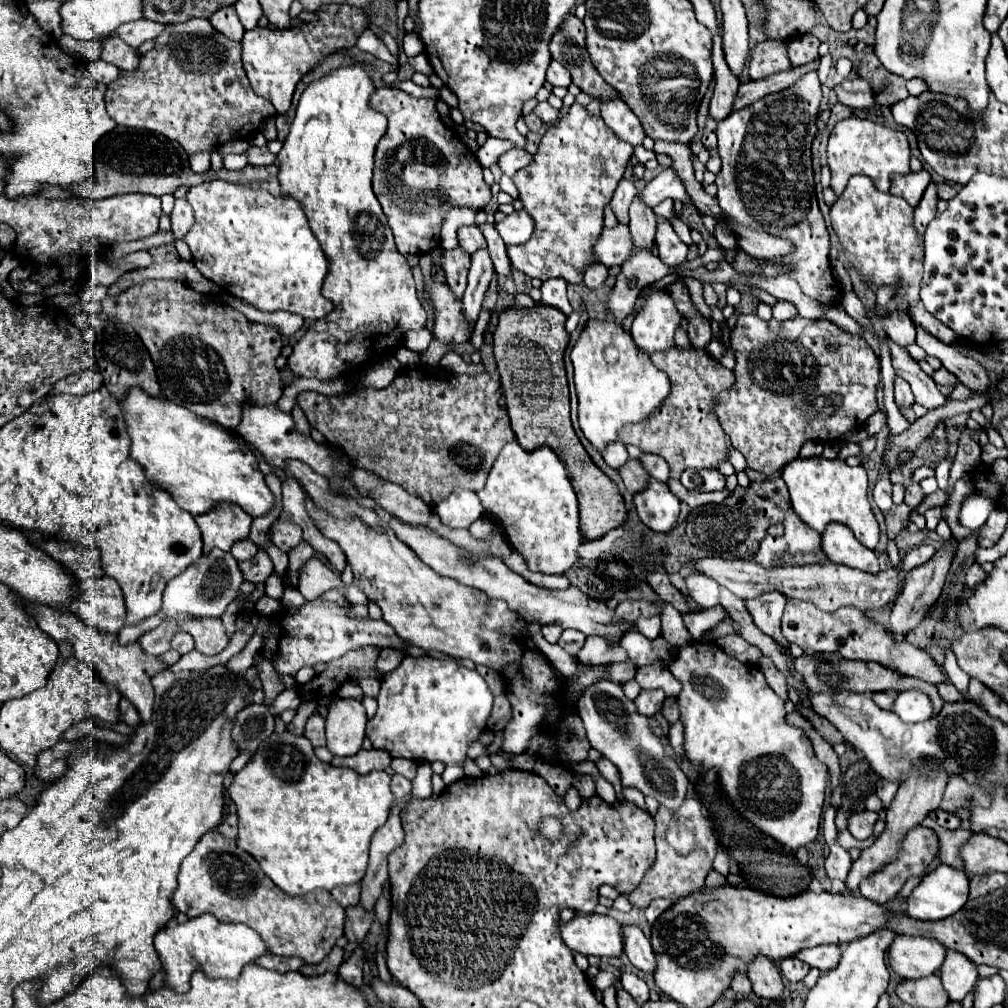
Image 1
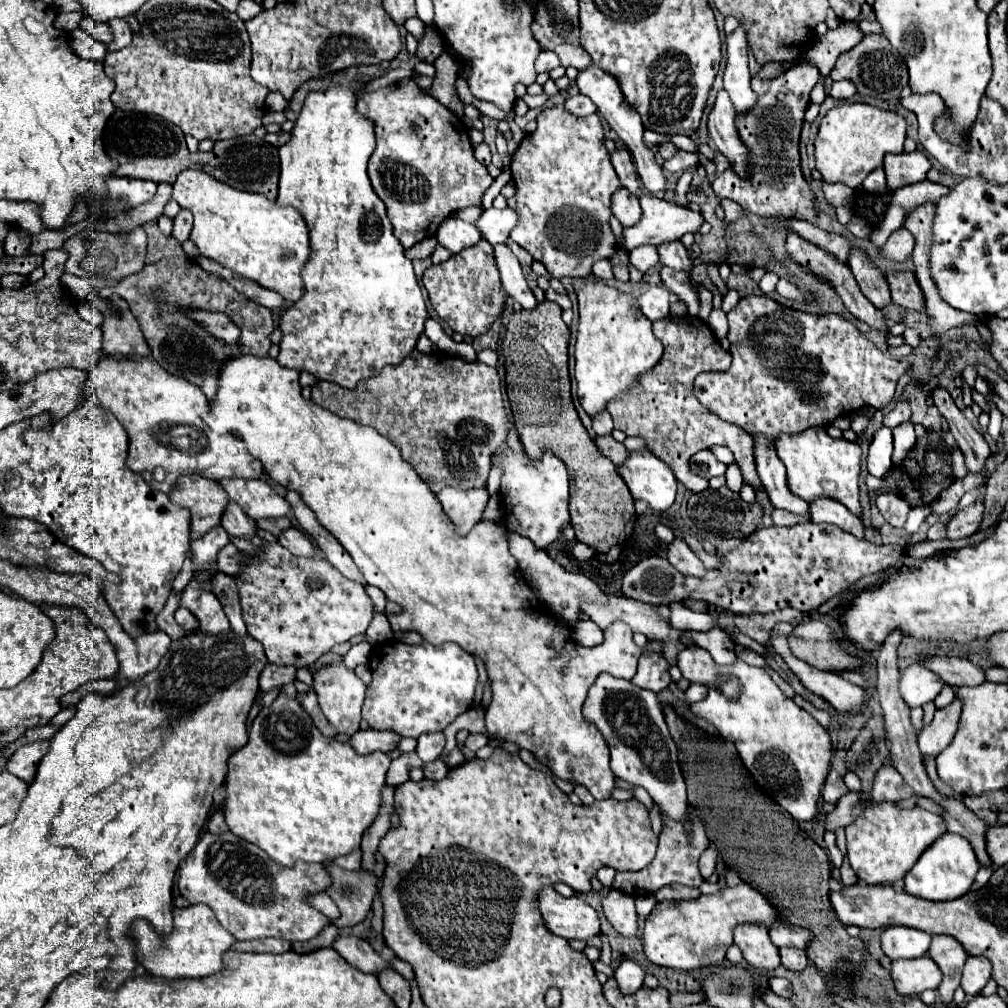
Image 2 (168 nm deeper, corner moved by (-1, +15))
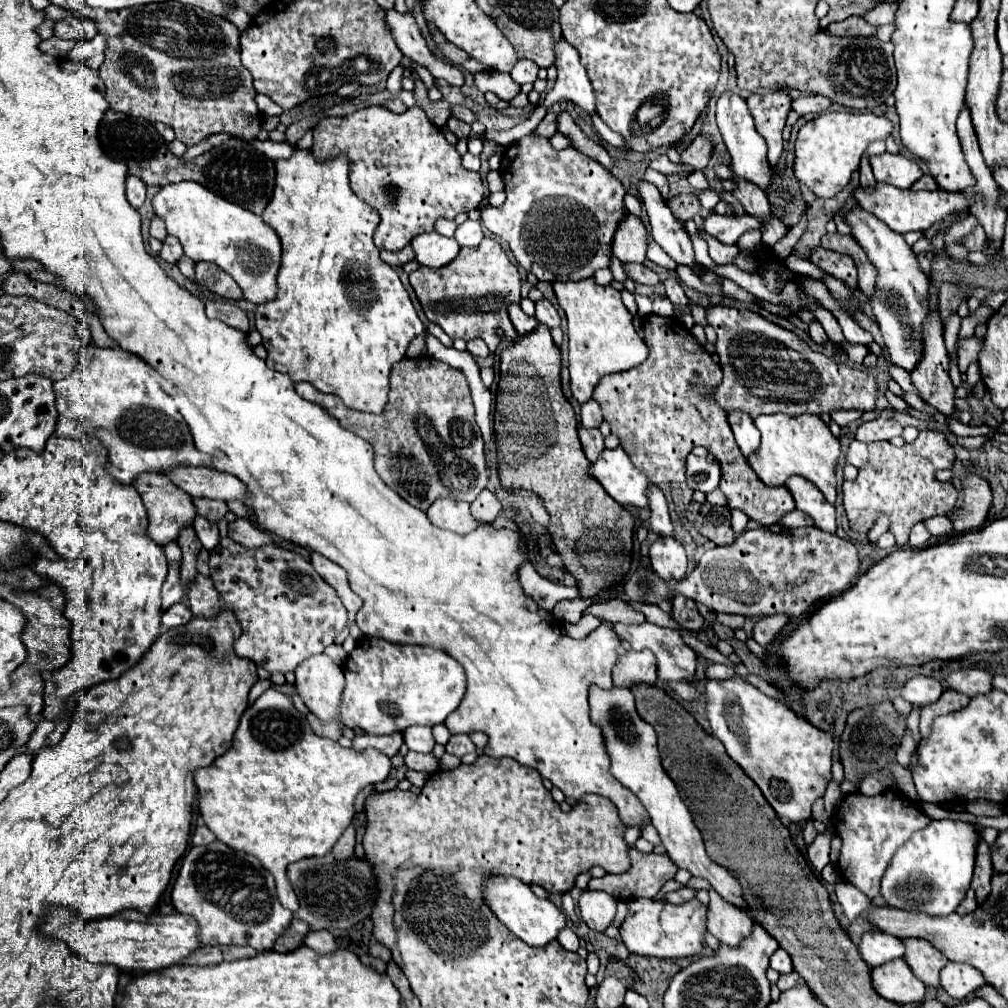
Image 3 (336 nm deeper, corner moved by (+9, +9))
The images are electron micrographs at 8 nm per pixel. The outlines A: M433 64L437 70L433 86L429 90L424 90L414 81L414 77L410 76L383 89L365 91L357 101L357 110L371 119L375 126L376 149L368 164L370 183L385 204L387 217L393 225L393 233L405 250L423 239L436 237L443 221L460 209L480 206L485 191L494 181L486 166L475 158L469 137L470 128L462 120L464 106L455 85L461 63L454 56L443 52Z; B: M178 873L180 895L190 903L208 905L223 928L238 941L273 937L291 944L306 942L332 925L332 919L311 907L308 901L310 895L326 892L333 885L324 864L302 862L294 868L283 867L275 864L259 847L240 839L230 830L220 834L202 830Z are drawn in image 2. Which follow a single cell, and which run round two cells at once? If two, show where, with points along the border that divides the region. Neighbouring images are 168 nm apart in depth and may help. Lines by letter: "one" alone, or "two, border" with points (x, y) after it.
A: two, border (425, 92), (433, 95), (461, 118)
B: one

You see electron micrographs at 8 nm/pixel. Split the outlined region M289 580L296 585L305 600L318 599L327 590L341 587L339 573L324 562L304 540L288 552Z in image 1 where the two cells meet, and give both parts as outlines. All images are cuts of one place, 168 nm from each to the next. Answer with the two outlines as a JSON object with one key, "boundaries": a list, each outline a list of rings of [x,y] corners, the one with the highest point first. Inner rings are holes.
{"boundaries":[[[[304,540],[301,543],[297,544],[297,547],[294,547],[293,550],[288,552],[289,561],[289,580],[293,585],[298,584],[298,570],[302,567],[305,562],[310,560],[310,558],[315,557],[315,550],[311,547],[310,544],[306,543]]],[[[318,555],[310,558],[298,570],[297,588],[307,601],[318,599],[327,590],[341,585],[343,581],[339,573]]]]}

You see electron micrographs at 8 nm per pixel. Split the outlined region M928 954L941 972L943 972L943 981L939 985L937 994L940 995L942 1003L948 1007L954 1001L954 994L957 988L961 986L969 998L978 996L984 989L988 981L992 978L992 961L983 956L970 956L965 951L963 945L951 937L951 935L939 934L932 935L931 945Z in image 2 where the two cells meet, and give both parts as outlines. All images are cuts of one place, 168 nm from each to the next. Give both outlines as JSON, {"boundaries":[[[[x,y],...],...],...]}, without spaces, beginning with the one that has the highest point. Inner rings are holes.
{"boundaries":[[[[945,934],[932,935],[928,954],[943,972],[943,981],[938,987],[937,994],[948,1007],[954,1001],[955,991],[961,986],[963,968],[970,955],[955,937]]],[[[969,956],[963,968],[961,988],[969,998],[978,996],[992,978],[992,961],[983,956]]]]}

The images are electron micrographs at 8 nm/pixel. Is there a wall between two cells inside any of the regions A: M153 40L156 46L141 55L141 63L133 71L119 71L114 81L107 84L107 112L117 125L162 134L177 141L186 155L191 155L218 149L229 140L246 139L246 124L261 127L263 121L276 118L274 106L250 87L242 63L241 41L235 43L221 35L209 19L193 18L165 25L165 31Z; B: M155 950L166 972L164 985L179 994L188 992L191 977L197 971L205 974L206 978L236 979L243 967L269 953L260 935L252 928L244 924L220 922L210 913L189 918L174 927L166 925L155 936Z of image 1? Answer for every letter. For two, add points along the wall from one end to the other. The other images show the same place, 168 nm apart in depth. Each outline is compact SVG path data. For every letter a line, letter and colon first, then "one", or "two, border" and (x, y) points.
A: one
B: one

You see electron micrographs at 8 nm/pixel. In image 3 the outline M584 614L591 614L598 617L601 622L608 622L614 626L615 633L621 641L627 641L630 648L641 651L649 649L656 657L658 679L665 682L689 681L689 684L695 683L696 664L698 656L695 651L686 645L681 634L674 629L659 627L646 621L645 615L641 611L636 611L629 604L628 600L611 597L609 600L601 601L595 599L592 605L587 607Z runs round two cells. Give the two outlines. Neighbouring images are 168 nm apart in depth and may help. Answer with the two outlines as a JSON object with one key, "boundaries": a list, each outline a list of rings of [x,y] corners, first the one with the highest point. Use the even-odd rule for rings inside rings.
{"boundaries":[[[[613,597],[604,602],[595,599],[594,603],[584,611],[584,614],[594,615],[601,622],[608,622],[612,625],[617,623],[638,625],[646,621],[645,615],[631,607],[628,600]]],[[[647,621],[638,625],[623,625],[621,623],[614,624],[615,633],[621,641],[627,641],[630,648],[641,651],[649,649],[656,657],[657,661],[657,676],[658,679],[665,682],[681,682],[689,681],[689,684],[695,683],[696,664],[698,656],[695,651],[686,645],[681,634],[674,629],[659,627]]]]}

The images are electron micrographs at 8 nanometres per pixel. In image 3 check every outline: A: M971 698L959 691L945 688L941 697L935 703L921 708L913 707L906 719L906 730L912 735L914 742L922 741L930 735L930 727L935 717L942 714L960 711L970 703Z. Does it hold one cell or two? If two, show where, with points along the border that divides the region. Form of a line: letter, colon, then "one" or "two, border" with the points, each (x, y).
A: two, border (920, 708), (919, 733), (923, 738)

